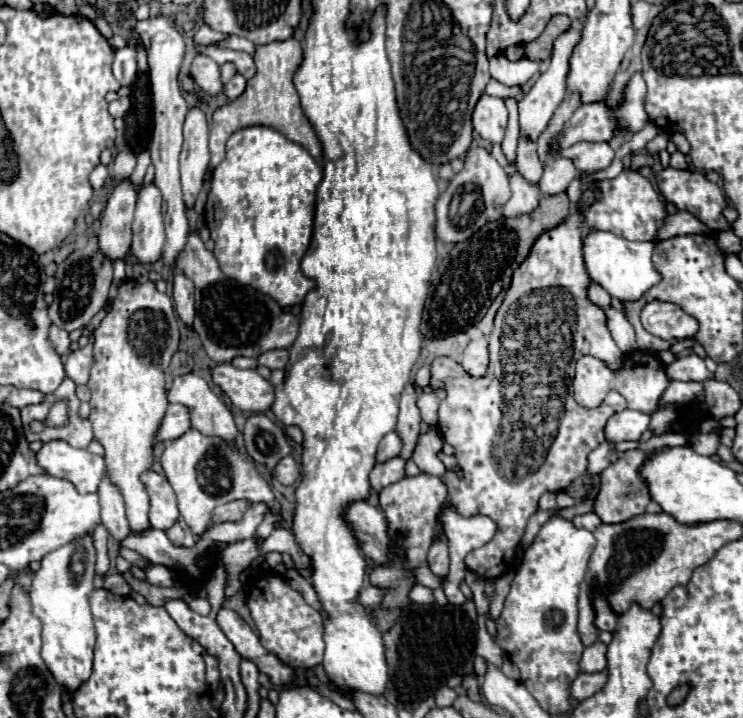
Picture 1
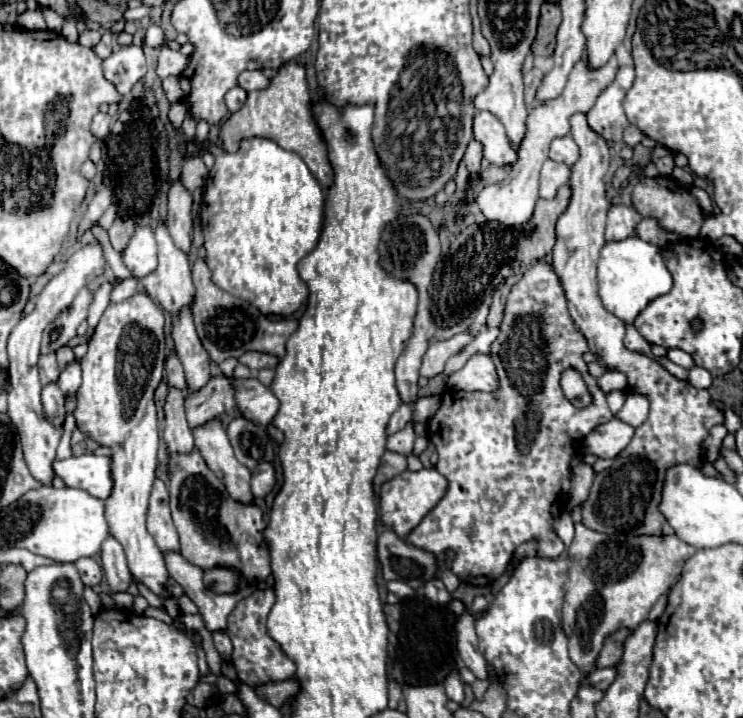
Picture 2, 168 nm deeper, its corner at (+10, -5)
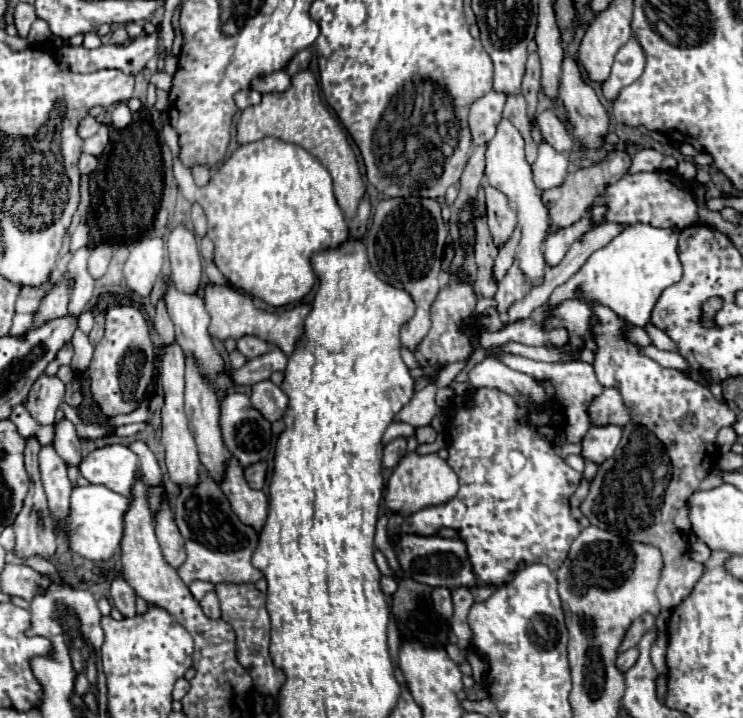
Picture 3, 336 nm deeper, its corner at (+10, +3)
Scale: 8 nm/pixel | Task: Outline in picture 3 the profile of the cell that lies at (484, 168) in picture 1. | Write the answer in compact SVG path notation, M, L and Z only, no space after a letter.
M490 90L486 96L478 98L470 106L470 130L474 146L480 146L494 138L496 126L502 120L504 104L506 104L506 94Z

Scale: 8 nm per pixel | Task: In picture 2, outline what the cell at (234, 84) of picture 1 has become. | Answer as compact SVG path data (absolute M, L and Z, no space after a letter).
M234 86L226 92L226 106L230 112L236 112L244 100L246 100L246 90L240 86Z

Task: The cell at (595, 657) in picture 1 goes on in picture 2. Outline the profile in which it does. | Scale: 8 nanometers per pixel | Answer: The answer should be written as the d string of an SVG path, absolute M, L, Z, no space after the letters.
M606 640L598 658L596 658L596 668L610 668L618 662L618 656L622 654L622 644L620 642L614 642L614 640Z

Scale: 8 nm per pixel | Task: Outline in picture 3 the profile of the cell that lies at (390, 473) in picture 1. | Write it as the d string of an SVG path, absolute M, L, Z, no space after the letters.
M396 438L396 440L392 440L392 442L384 448L382 466L384 466L384 468L394 468L404 454L406 454L406 438Z

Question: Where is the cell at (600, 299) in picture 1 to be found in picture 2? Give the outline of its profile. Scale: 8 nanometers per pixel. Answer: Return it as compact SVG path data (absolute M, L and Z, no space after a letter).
M574 114L570 124L570 134L580 146L580 160L572 166L570 174L570 204L556 224L552 264L562 280L570 316L578 330L586 336L590 352L598 354L602 364L606 364L610 370L624 372L628 376L628 388L650 396L648 420L634 432L632 442L616 456L616 462L596 474L590 494L582 504L582 524L604 534L662 534L664 516L658 512L658 500L666 468L670 468L670 464L702 466L704 460L700 442L708 436L712 426L722 424L724 416L720 410L710 406L708 390L698 390L692 384L674 378L654 358L648 358L640 352L630 352L622 342L624 322L602 306L596 282L596 260L602 244L606 242L604 222L610 202L606 200L604 176L608 172L610 152L606 140L588 128L584 114Z

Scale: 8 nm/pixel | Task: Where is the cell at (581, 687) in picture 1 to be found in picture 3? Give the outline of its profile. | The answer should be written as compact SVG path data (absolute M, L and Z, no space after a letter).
M630 648L618 656L616 666L620 672L628 672L636 664L636 660L638 660L638 648Z

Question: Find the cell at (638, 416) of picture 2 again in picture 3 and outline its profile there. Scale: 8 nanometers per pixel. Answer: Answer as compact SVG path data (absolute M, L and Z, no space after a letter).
M606 388L602 396L598 396L590 408L588 408L590 424L592 426L624 426L630 420L628 408L622 404L620 392L614 392L614 388Z

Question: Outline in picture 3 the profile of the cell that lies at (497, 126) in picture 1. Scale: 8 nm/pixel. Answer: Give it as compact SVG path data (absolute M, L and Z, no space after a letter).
M502 120L498 124L496 136L490 140L490 146L486 152L486 178L488 178L490 186L498 188L500 192L504 192L508 196L510 208L516 212L518 226L522 230L520 252L518 252L520 270L532 286L540 286L544 282L544 272L546 272L542 244L544 244L548 228L550 228L550 218L548 218L548 208L544 206L544 202L540 198L540 190L536 188L536 184L532 180L532 168L524 158L524 138L508 120Z

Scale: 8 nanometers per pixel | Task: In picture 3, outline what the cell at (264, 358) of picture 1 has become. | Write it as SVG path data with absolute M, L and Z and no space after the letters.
M242 336L238 340L238 350L250 360L250 358L256 358L256 356L266 354L270 350L270 346L264 340L256 338L256 336Z

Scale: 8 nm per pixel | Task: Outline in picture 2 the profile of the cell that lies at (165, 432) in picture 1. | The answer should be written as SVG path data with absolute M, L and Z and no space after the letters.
M226 376L212 378L202 390L188 392L184 400L186 420L190 428L216 418L230 408L234 408L234 390L230 386L230 378Z

